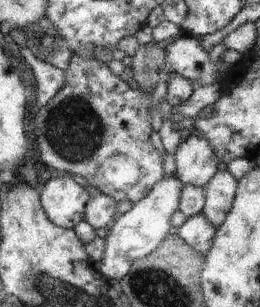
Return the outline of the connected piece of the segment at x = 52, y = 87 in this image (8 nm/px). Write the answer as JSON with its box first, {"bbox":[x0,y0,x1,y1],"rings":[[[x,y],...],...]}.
{"bbox":[20,44,67,107],"rings":[[[20,44],[20,54],[33,72],[36,81],[36,98],[40,102],[38,106],[46,107],[60,90],[64,88],[67,76],[60,68],[40,60],[26,45],[22,46]]]}

